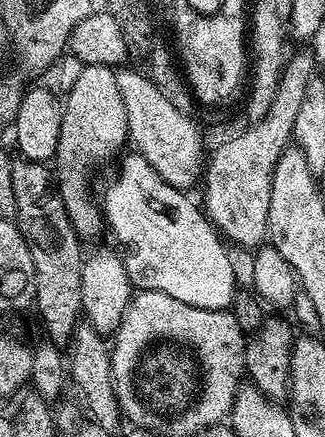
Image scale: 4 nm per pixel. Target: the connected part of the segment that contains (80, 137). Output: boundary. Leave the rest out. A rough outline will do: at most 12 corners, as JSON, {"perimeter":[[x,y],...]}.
{"perimeter":[[115,68],[65,92],[56,186],[74,231],[104,231],[94,167],[130,139]]}

